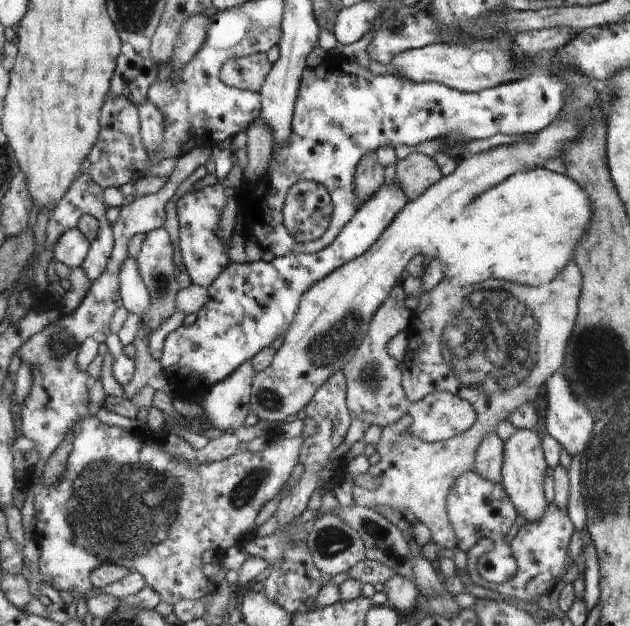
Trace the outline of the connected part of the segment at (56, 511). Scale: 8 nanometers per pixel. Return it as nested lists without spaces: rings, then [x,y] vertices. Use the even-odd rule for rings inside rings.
[[[195,147],[191,152],[184,154],[178,158],[176,166],[169,176],[170,180],[166,182],[166,184],[155,192],[154,194],[150,194],[148,196],[138,197],[134,202],[130,202],[130,204],[126,204],[120,210],[119,218],[114,222],[111,226],[113,231],[113,250],[111,251],[110,259],[106,264],[106,268],[104,272],[94,280],[92,286],[89,289],[89,295],[86,297],[86,300],[83,302],[81,308],[77,310],[68,310],[68,314],[62,314],[62,317],[52,324],[48,324],[44,329],[41,329],[39,332],[36,332],[30,340],[28,340],[20,349],[20,357],[22,361],[26,362],[26,364],[30,364],[30,368],[32,369],[32,376],[34,377],[34,382],[32,382],[32,390],[30,390],[30,395],[26,396],[26,401],[24,402],[24,407],[22,409],[22,425],[19,428],[18,436],[25,436],[25,438],[33,441],[34,443],[34,450],[38,456],[38,462],[36,462],[35,466],[32,466],[32,472],[27,474],[27,477],[24,478],[23,484],[25,490],[31,490],[34,496],[34,520],[36,520],[35,530],[33,539],[35,543],[40,548],[40,574],[41,579],[47,585],[53,586],[53,588],[57,590],[63,590],[66,592],[78,592],[82,598],[86,598],[88,595],[93,593],[93,586],[91,583],[91,573],[92,570],[98,568],[98,566],[104,565],[105,563],[111,563],[114,565],[119,565],[122,567],[126,567],[130,572],[138,572],[146,581],[147,585],[149,585],[152,590],[155,590],[160,597],[160,601],[168,602],[168,604],[176,604],[178,600],[199,600],[202,599],[202,596],[206,596],[208,594],[208,590],[210,590],[210,580],[206,578],[206,574],[202,572],[202,554],[208,550],[208,548],[212,548],[213,551],[216,550],[226,550],[228,551],[234,546],[238,546],[238,544],[242,545],[242,542],[246,540],[246,536],[248,532],[251,532],[250,529],[254,526],[256,517],[258,516],[261,509],[271,500],[273,500],[276,496],[282,494],[282,491],[288,485],[289,478],[294,470],[294,467],[299,462],[299,453],[300,453],[300,446],[302,446],[302,442],[304,442],[304,438],[306,436],[312,436],[314,434],[314,422],[310,420],[310,418],[306,417],[304,421],[304,429],[301,436],[298,438],[283,438],[279,435],[277,438],[272,437],[267,442],[267,447],[265,450],[258,451],[258,452],[240,452],[240,454],[234,454],[232,457],[226,458],[226,460],[220,460],[219,462],[212,462],[211,464],[192,464],[190,460],[187,460],[183,457],[180,460],[176,460],[176,458],[172,458],[170,454],[166,454],[162,448],[160,448],[160,442],[156,439],[147,439],[144,440],[138,436],[136,431],[126,430],[125,428],[120,428],[119,426],[109,425],[103,423],[98,417],[96,413],[95,415],[89,414],[89,389],[92,388],[93,379],[89,377],[87,372],[82,372],[79,368],[78,364],[78,357],[80,355],[80,344],[89,337],[95,337],[98,343],[107,342],[106,336],[110,336],[110,318],[112,318],[112,314],[114,314],[114,310],[116,308],[120,308],[122,306],[122,302],[120,299],[120,266],[122,266],[122,262],[126,260],[128,257],[128,244],[129,240],[132,236],[142,233],[148,234],[148,232],[152,232],[152,230],[156,230],[160,227],[165,226],[166,220],[166,212],[165,207],[166,203],[171,200],[171,197],[175,194],[175,191],[179,188],[179,185],[184,182],[194,171],[196,171],[200,166],[208,166],[210,165],[210,148],[209,147]],[[69,432],[73,432],[73,439],[72,439],[72,450],[68,456],[68,460],[66,460],[66,470],[64,470],[64,474],[62,474],[62,478],[58,480],[52,486],[46,486],[44,484],[44,480],[42,480],[42,473],[43,467],[45,462],[48,462],[48,458],[52,456],[52,453],[56,450],[56,448],[61,444],[64,438],[68,435]]]

